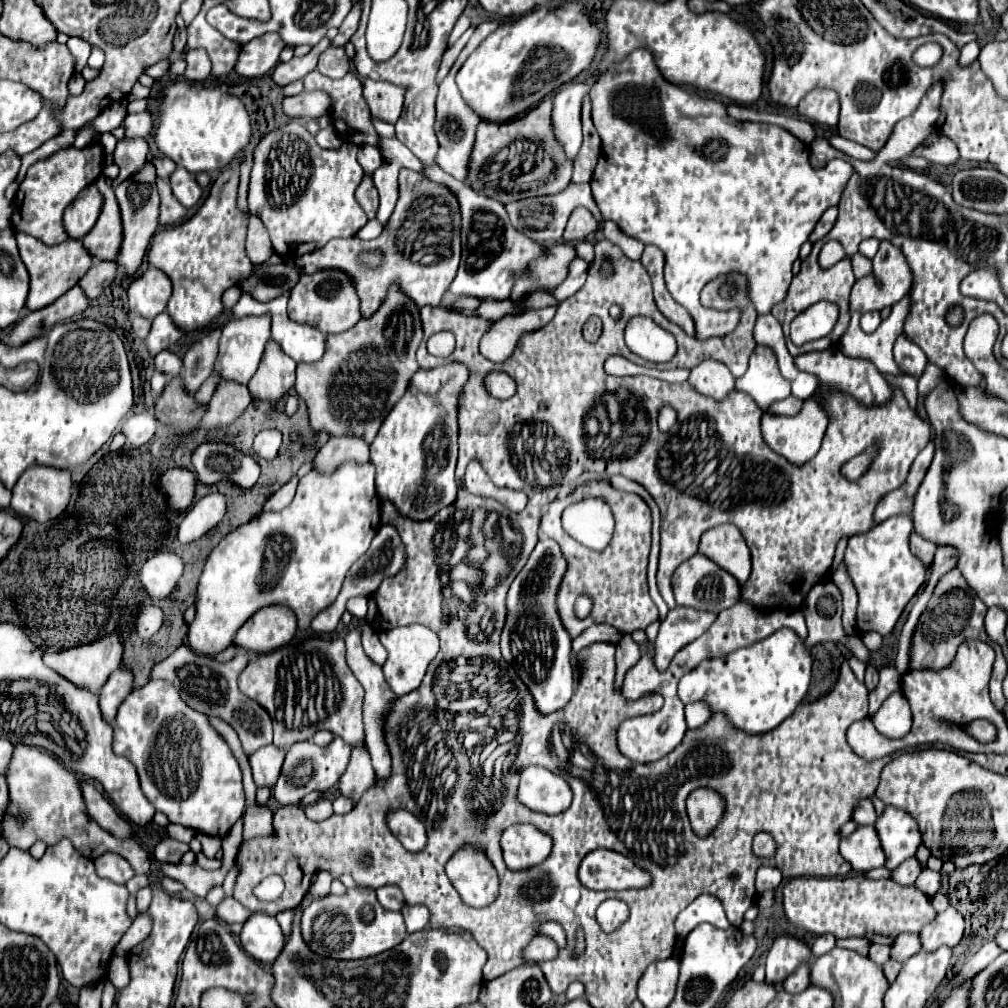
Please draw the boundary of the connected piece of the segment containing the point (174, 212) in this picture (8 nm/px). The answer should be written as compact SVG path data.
M157 179L157 187L159 187L159 195L161 195L159 223L161 225L177 225L179 221L183 221L187 209L175 199L169 183L165 183L163 179Z

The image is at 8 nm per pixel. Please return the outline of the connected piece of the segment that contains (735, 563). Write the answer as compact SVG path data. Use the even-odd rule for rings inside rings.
M717 525L705 531L701 535L699 553L729 571L741 585L747 583L751 575L749 549L735 525Z

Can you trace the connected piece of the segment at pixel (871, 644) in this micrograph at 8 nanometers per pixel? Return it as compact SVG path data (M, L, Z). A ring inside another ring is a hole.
M867 631L865 635L861 635L861 641L863 641L865 647L871 649L871 651L877 651L877 649L881 647L881 635L875 633L875 631Z

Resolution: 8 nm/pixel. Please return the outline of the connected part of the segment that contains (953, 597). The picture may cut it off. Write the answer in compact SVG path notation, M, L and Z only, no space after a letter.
M951 569L949 573L945 573L939 583L935 585L935 591L927 603L927 609L921 613L917 627L913 631L911 637L911 659L909 659L909 671L919 671L919 669L933 669L939 671L943 667L947 667L953 657L957 647L963 641L975 639L975 641L985 641L989 643L997 657L995 657L995 665L993 665L993 675L991 675L991 689L1001 689L1001 683L1007 675L1007 661L1003 657L1001 647L991 641L985 633L983 627L983 617L985 617L987 607L979 601L979 597L967 587L965 579L959 575L957 569Z

